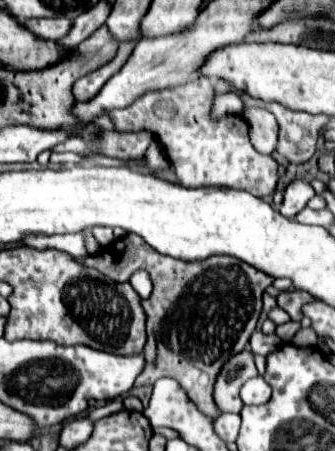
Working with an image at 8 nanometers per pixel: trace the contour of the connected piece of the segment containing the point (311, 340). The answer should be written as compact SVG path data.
M310 327L302 328L293 336L293 338L291 338L291 340L289 340L289 342L298 347L315 346L317 343L317 335Z

